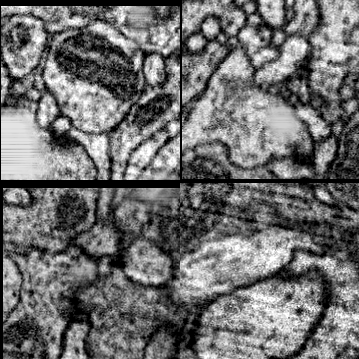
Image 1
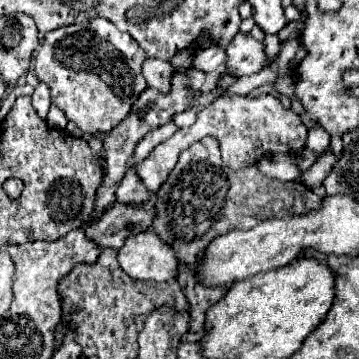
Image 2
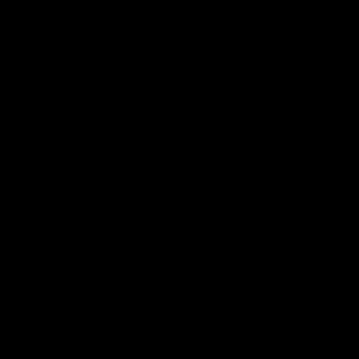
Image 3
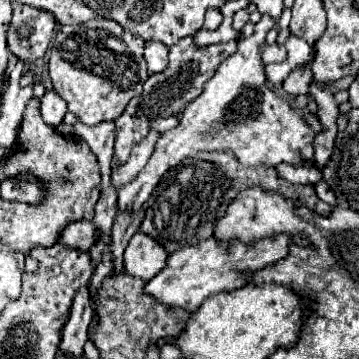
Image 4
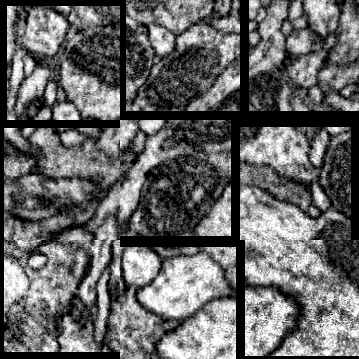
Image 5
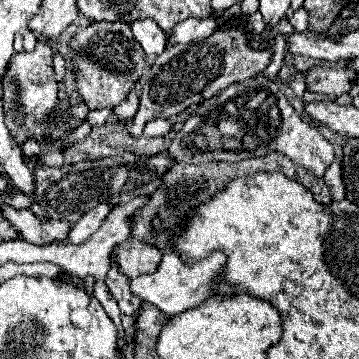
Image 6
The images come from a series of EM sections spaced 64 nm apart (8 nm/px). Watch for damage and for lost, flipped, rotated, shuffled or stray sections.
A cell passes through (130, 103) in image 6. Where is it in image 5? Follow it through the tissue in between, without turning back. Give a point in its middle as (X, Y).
(110, 141)

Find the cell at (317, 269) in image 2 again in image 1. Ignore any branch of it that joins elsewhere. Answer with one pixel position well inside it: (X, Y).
(238, 334)

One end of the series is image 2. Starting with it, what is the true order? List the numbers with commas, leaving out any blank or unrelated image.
2, 1, 4, 5, 6

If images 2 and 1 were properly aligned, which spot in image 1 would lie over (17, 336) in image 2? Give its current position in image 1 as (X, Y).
(19, 344)

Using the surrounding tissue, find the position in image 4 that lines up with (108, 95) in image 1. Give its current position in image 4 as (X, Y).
(108, 90)

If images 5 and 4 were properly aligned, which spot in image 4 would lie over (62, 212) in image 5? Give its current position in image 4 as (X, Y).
(59, 205)

